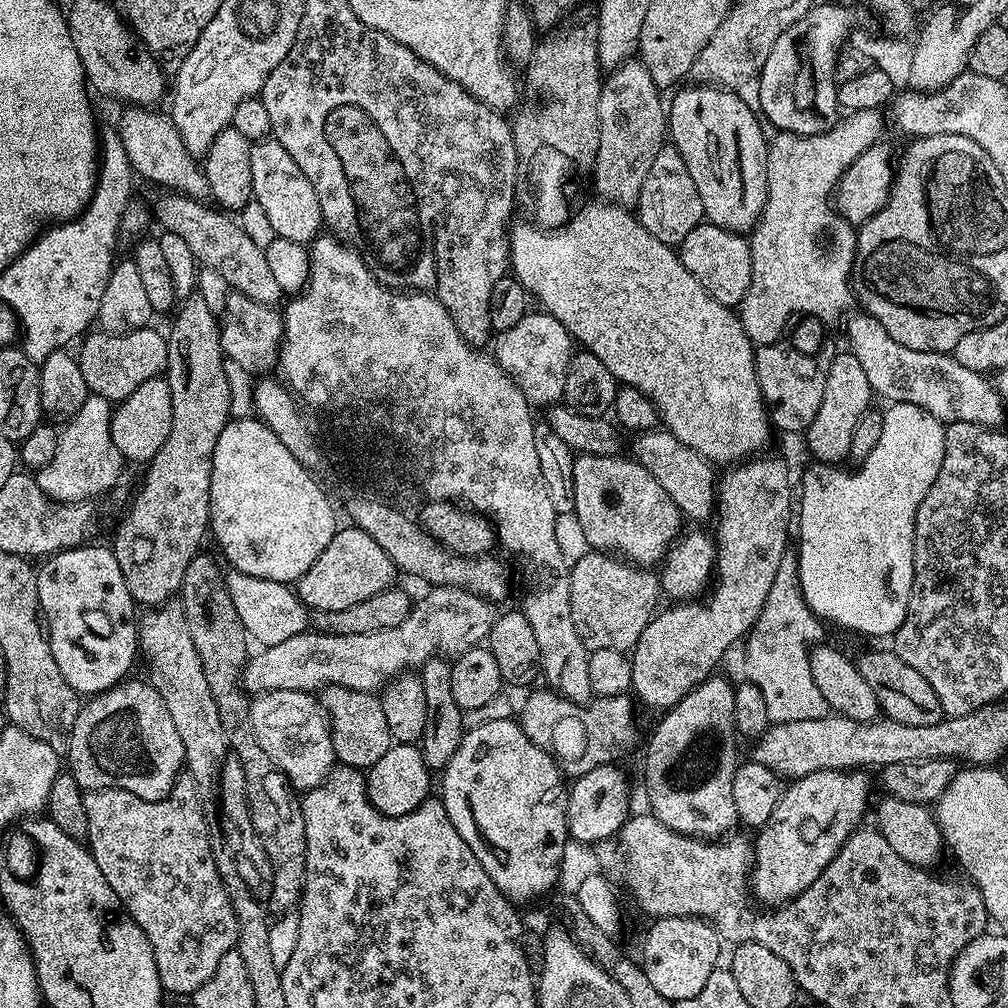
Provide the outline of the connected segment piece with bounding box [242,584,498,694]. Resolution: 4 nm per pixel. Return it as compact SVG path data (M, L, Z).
M452 584L432 586L427 591L428 593L421 600L417 599L413 603L406 622L400 623L399 626L390 626L390 630L378 630L374 634L342 634L341 636L309 630L302 634L294 634L294 638L286 638L286 642L278 642L278 646L261 647L260 653L257 656L256 653L249 655L248 662L244 665L242 683L245 692L259 694L274 690L294 690L315 693L317 690L327 688L329 684L337 684L346 686L350 690L375 693L383 689L393 676L419 669L426 661L439 656L455 657L487 641L498 615L497 609L492 609L495 608L493 601L465 588L456 588Z

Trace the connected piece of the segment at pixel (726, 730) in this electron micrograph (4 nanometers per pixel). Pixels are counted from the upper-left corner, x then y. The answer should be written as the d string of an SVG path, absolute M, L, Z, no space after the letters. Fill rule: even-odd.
M713 674L661 715L664 717L657 722L648 740L644 788L648 791L651 815L683 836L720 838L737 827L732 783L738 767L738 733L733 710L733 681Z

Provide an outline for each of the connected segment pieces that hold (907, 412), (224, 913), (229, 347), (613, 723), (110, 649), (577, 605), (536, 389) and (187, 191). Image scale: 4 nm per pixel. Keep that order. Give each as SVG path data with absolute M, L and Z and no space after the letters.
M892 404L884 412L882 422L882 438L878 438L878 446L870 450L865 460L859 461L857 472L847 472L844 466L834 464L813 463L813 468L804 476L804 485L798 488L798 520L800 516L800 548L796 552L796 576L800 579L800 589L804 595L806 606L821 621L829 625L837 624L840 628L849 628L852 632L861 632L864 636L891 637L902 626L908 613L908 598L912 595L914 582L914 538L916 537L916 515L922 498L934 486L934 478L942 470L944 457L944 429L945 425L934 414L922 410L913 404Z
M184 774L176 781L171 794L163 800L143 800L121 788L93 788L85 791L84 801L86 802L86 822L88 823L87 847L92 853L94 862L98 862L98 870L102 870L106 882L110 882L110 890L114 890L114 894L120 900L121 909L128 913L128 917L142 930L142 934L146 934L146 938L154 950L154 962L158 966L158 974L165 993L172 995L173 992L176 996L191 997L192 993L198 990L198 986L202 986L202 982L206 982L206 978L210 978L210 974L214 974L214 970L218 970L218 962L222 962L224 955L233 951L234 942L240 937L240 923L234 914L234 906L226 894L226 886L218 874L218 866L214 862L208 823L196 793L196 785L192 783L191 776Z
M232 290L228 293L219 321L220 345L227 359L238 362L242 370L253 374L268 374L271 368L277 367L280 343L284 337L284 317L273 305L256 302L246 294Z
M551 690L543 691L529 694L528 701L524 704L524 709L521 712L519 709L518 723L520 729L526 734L526 738L530 738L530 742L542 746L542 750L546 750L556 757L560 771L564 773L565 777L575 778L584 776L598 766L611 764L617 759L615 756L623 748L628 748L635 742L637 705L634 703L631 695L596 696L591 702L583 704L574 700L568 700L558 692Z
M85 542L78 548L67 548L64 552L47 557L41 563L44 565L39 565L36 574L38 602L46 621L54 662L58 662L62 678L70 682L72 689L88 698L121 683L131 673L128 671L132 668L132 659L135 656L137 659L138 656L138 612L135 612L137 609L126 586L126 578L122 578L118 558L113 554L111 547L104 545L103 548L100 544L92 543Z
M588 550L585 553L585 556L577 558L576 565L571 565L568 573L570 614L574 618L574 630L578 630L578 638L582 638L589 653L598 650L628 652L636 647L642 630L646 630L657 611L656 599L661 599L662 596L660 577L651 567L631 563L616 554L599 550Z
M543 310L529 311L528 315L522 318L522 322L499 333L495 340L496 361L507 376L524 391L529 405L551 406L563 401L566 374L574 355L574 341L566 326L558 322L558 318Z
M128 106L123 109L125 112L120 116L118 131L126 146L127 157L130 158L130 166L137 177L149 180L152 184L161 184L164 190L171 190L173 193L183 193L190 199L207 201L212 195L210 186L204 177L203 167L198 163L197 157L186 150L186 142L182 140L182 134L178 134L178 126L174 126L171 115L164 116L160 110L149 110L144 106Z

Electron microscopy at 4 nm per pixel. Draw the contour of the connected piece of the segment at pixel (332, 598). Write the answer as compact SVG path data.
M347 527L337 530L334 538L330 538L330 546L318 554L314 566L310 566L310 570L306 570L306 574L295 581L294 591L300 601L316 612L346 610L346 606L366 602L374 598L374 594L397 583L398 569L386 550L382 550L382 546L378 546L378 542L374 542L366 530Z

